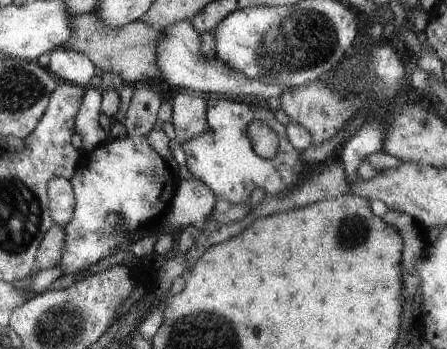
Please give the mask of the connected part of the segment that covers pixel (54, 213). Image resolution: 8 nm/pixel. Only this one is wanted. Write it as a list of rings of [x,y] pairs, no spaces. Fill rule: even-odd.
[[[63,176],[51,177],[46,183],[46,194],[52,224],[65,227],[75,207],[69,180]]]

